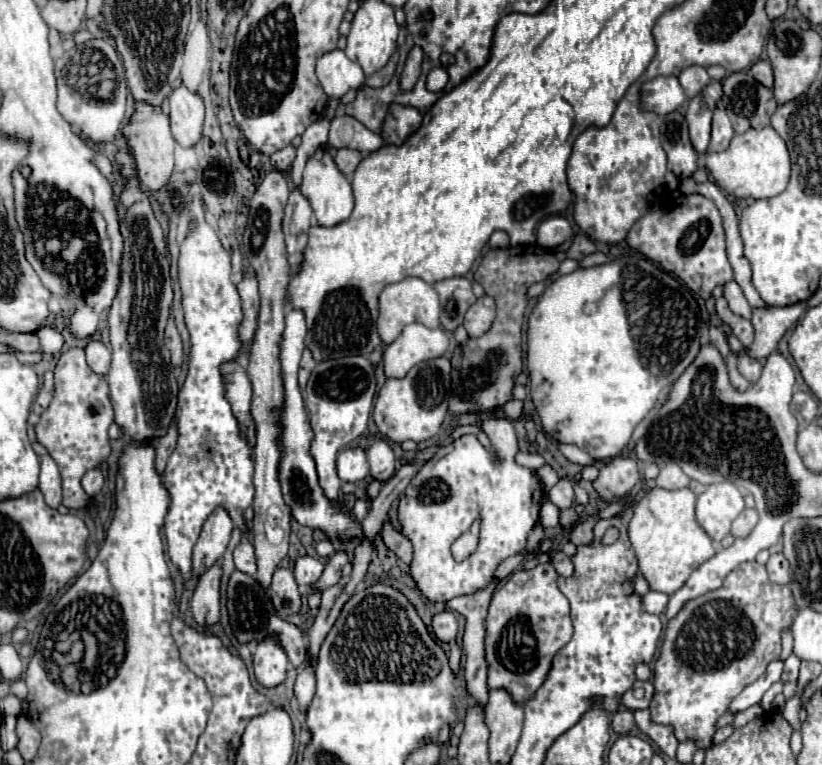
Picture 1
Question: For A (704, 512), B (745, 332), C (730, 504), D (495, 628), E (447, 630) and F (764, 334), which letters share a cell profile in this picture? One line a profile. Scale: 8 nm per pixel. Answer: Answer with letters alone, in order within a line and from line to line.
A C
B
D
E
F

